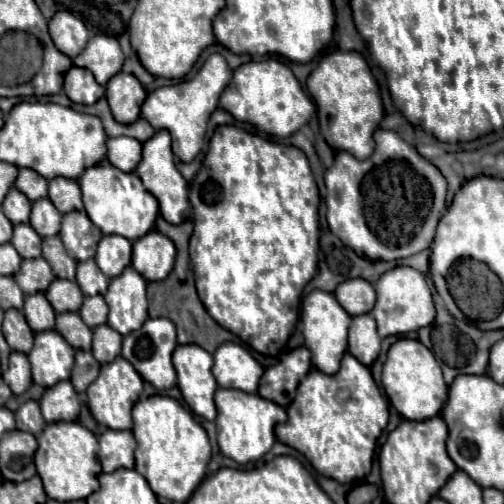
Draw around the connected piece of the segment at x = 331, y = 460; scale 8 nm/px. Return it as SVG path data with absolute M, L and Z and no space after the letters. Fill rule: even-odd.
M344 353L338 373L326 375L312 369L300 383L300 389L286 411L288 421L276 425L278 441L300 451L318 473L330 479L340 483L364 481L372 469L378 437L388 423L388 403L366 365L356 361L350 353ZM340 389L350 389L352 393L346 405L340 405L334 399Z

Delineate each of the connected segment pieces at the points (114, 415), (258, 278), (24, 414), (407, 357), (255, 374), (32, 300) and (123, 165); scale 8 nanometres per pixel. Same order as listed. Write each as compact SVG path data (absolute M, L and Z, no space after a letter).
M116 357L112 363L102 365L100 375L88 387L88 407L94 415L94 419L100 425L106 425L110 429L132 429L130 411L142 393L142 385L144 385L142 377L128 361L124 361L124 357Z
M222 125L216 127L210 147L206 153L206 159L202 163L202 169L190 183L190 203L194 209L194 233L190 239L190 259L194 267L196 277L196 289L200 295L200 301L204 303L206 311L212 315L212 319L222 325L224 329L238 335L244 343L248 343L252 349L264 355L278 355L284 343L288 341L292 329L298 321L298 309L300 309L300 297L306 287L306 283L316 275L316 263L318 263L318 205L320 205L320 193L314 183L314 175L310 171L306 155L292 145L282 145L276 141L270 141L258 133L244 131L236 125Z
M26 401L16 411L16 429L28 431L32 435L38 435L44 429L44 425L46 425L46 421L44 421L36 401Z
M398 339L390 347L388 359L382 369L382 387L390 403L396 407L396 411L404 419L414 419L414 421L440 415L444 401L448 397L448 385L444 383L438 361L434 359L432 351L416 339Z
M222 343L214 353L212 373L220 387L256 393L264 369L242 345Z
M34 293L34 295L26 297L24 315L26 315L30 329L36 333L54 329L56 311L52 309L52 305L48 305L48 299L44 297L44 293Z
M122 135L122 137L110 137L106 145L108 145L108 161L118 169L130 173L140 163L140 153L142 153L140 141Z

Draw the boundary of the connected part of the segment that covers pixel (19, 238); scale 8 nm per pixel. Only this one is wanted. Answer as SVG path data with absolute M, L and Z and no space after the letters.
M14 225L14 235L10 239L12 245L16 245L16 251L20 253L20 257L24 259L32 259L32 257L40 257L40 243L42 237L28 225Z

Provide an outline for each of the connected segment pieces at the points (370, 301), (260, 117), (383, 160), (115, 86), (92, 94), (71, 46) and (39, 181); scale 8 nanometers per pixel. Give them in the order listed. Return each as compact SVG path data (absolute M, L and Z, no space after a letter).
M348 279L340 283L334 291L340 305L346 309L348 315L360 315L370 313L372 305L376 303L374 287L364 279Z
M276 59L250 61L240 65L220 97L220 107L232 113L234 119L252 123L260 131L278 137L288 137L294 131L298 131L302 125L310 121L316 109L314 101L304 93L290 67Z
M376 129L376 149L370 159L358 161L346 151L336 153L334 165L326 171L326 219L330 225L330 231L350 249L354 249L360 257L378 261L394 261L402 257L410 257L414 253L420 253L430 247L434 239L434 231L438 225L438 219L446 211L446 179L442 173L426 161L418 151L408 145L396 131Z
M116 73L116 77L106 83L106 99L118 123L134 123L140 117L144 97L146 89L134 75Z
M72 65L72 69L66 73L64 91L70 97L70 101L84 103L84 105L92 105L100 97L104 97L104 87L96 83L92 73L76 65Z
M58 11L50 23L50 37L56 43L56 47L68 55L70 59L76 59L84 45L88 43L88 29L86 25L74 17L70 11Z
M20 169L14 187L20 189L30 201L36 201L40 197L46 197L46 193L48 193L48 179L44 179L34 169Z

